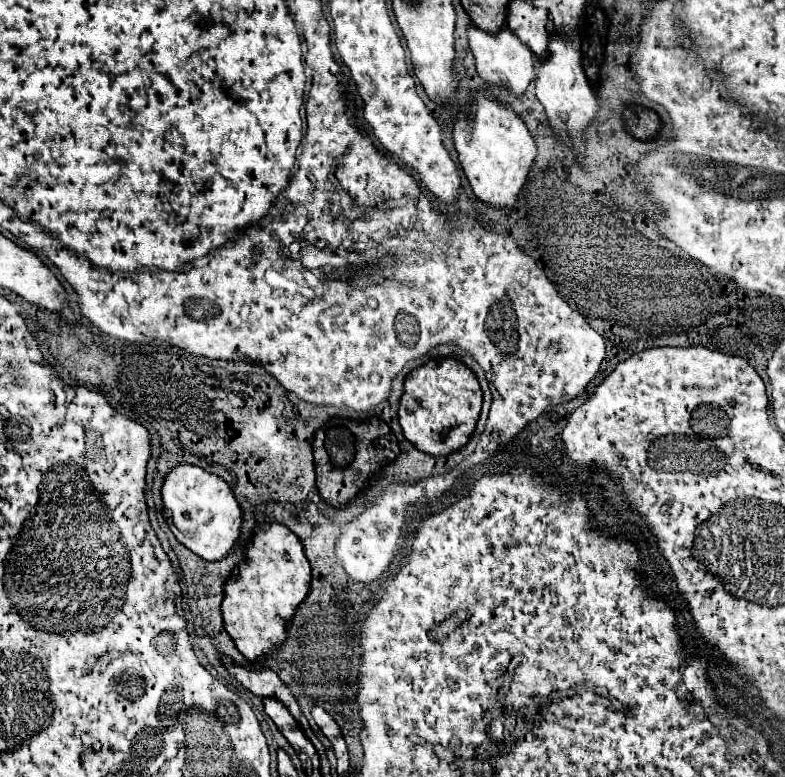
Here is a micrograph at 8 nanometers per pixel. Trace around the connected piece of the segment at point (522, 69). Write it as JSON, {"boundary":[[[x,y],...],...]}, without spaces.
{"boundary":[[[469,23],[467,37],[469,37],[469,47],[477,61],[477,73],[485,81],[489,81],[493,85],[505,85],[517,97],[523,95],[523,91],[527,91],[529,83],[535,79],[535,53],[531,53],[531,49],[527,49],[527,45],[523,45],[515,37],[515,33],[511,33],[511,29],[507,29],[507,25],[503,25],[499,29],[499,33],[491,35],[491,33],[479,31],[479,27]]]}

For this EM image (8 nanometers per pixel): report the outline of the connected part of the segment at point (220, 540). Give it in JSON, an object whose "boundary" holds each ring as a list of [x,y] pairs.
{"boundary":[[[179,463],[165,475],[161,497],[163,517],[177,541],[183,543],[187,549],[207,561],[219,561],[235,547],[243,521],[243,511],[235,501],[233,491],[221,477],[197,465]]]}

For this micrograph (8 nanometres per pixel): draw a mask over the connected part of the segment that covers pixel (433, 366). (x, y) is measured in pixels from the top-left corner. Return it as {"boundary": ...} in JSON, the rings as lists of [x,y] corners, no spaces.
{"boundary":[[[441,357],[441,359],[431,359],[423,367],[413,369],[403,385],[405,393],[399,401],[399,423],[403,427],[403,435],[423,453],[429,455],[449,455],[461,447],[467,445],[475,423],[479,419],[481,411],[481,387],[475,377],[475,373],[465,367],[461,361],[453,357]]]}

